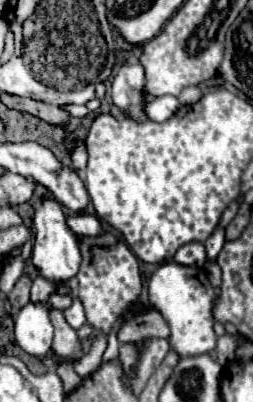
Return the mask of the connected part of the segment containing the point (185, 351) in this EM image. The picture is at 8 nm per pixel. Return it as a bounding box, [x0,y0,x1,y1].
[148,262,216,356]

